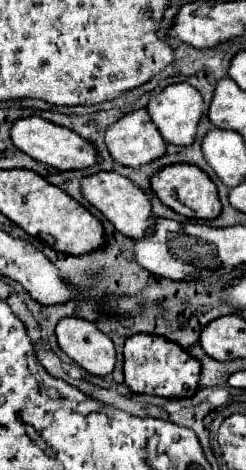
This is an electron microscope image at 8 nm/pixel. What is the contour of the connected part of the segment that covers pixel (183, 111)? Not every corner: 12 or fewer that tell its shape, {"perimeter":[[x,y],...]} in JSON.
{"perimeter":[[189,83],[167,85],[147,113],[167,143],[191,145],[203,99]]}

